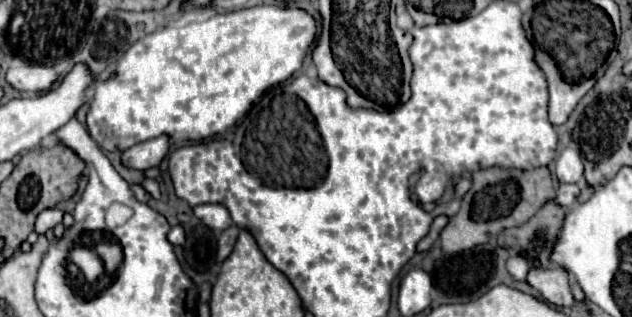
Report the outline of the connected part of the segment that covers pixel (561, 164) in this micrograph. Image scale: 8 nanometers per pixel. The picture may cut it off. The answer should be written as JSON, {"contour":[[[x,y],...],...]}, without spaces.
{"contour":[[[565,148],[557,158],[557,178],[561,184],[577,184],[583,178],[583,162],[579,152]]]}

